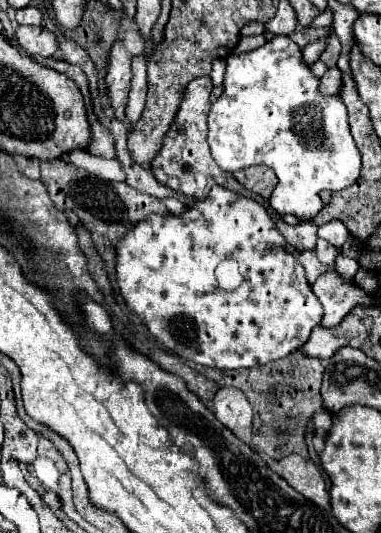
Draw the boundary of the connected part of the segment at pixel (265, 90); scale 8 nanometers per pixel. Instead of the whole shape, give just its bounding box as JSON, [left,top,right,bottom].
[209,37,361,221]

